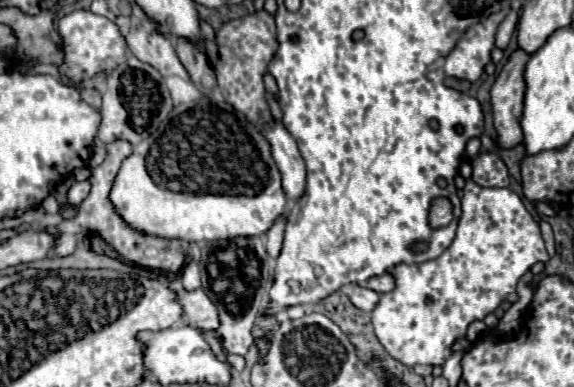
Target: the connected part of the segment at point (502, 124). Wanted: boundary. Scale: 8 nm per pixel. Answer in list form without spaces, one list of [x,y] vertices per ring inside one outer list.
[[[514,50],[490,90],[498,144],[506,148],[522,142],[522,128],[518,126],[518,118],[522,116],[522,94],[526,92],[522,70],[526,68],[528,58],[530,54],[526,54],[524,50]]]

